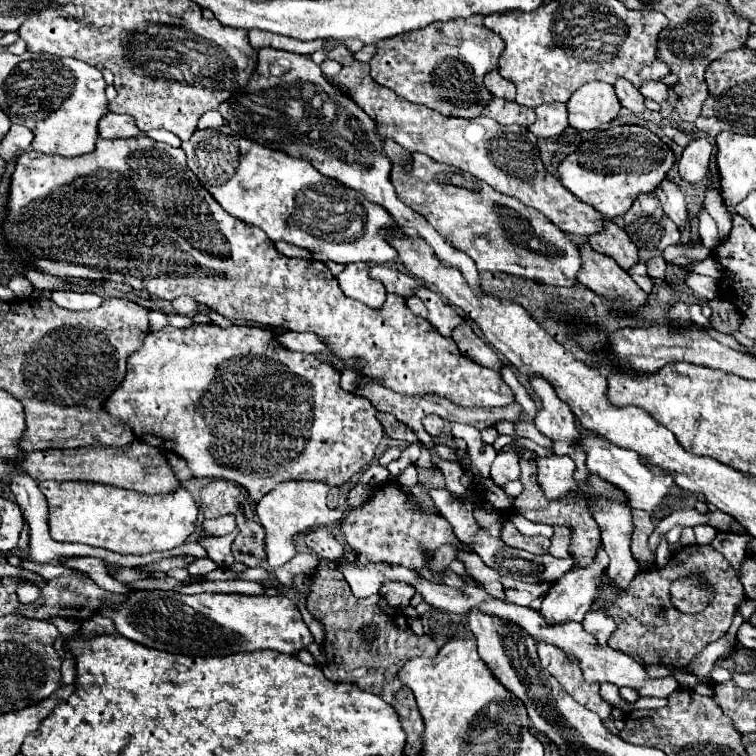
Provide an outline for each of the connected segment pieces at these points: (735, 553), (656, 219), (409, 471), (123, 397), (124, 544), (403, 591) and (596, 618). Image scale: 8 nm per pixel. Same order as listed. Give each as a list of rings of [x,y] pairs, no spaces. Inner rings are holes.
[[[718,532],[716,538],[710,542],[710,546],[714,550],[718,550],[730,564],[732,568],[738,572],[740,576],[740,568],[742,568],[742,562],[746,558],[746,538],[752,540],[752,536],[734,536],[734,534],[728,534],[728,532]]]
[[[640,194],[632,208],[624,214],[624,230],[638,248],[664,250],[680,240],[680,230],[660,210],[660,202],[654,194]],[[662,232],[661,239],[656,234]]]
[[[415,465],[408,466],[398,477],[398,482],[405,487],[413,486],[417,482],[418,472]]]
[[[194,324],[190,328],[166,326],[160,332],[148,332],[148,336],[144,338],[144,346],[128,358],[128,374],[122,386],[116,388],[114,394],[108,398],[108,412],[114,414],[114,418],[120,418],[122,422],[130,424],[136,438],[140,438],[142,442],[160,446],[166,452],[174,452],[182,456],[196,478],[234,480],[236,484],[246,488],[246,492],[250,494],[254,502],[258,502],[260,496],[268,494],[268,490],[272,490],[276,482],[284,482],[284,480],[316,480],[316,482],[328,484],[330,488],[338,488],[344,482],[348,482],[354,474],[358,474],[364,464],[370,464],[374,460],[374,452],[382,440],[384,428],[378,422],[376,418],[378,412],[372,406],[372,402],[368,402],[368,398],[360,398],[340,388],[340,372],[334,370],[334,366],[304,352],[294,352],[294,358],[296,358],[294,362],[296,368],[292,372],[292,350],[278,344],[278,332],[274,328],[262,328],[262,326],[220,328],[214,324],[204,324],[204,326]]]
[[[40,482],[48,502],[50,536],[58,542],[80,542],[118,554],[148,554],[178,548],[196,530],[198,506],[188,490],[176,494],[140,494],[94,482]]]
[[[388,582],[382,586],[380,594],[386,598],[386,602],[390,602],[390,606],[394,608],[408,608],[410,598],[416,594],[412,588],[402,586],[402,582]]]
[[[602,610],[596,612],[588,612],[586,618],[582,620],[582,626],[586,632],[590,632],[592,636],[596,636],[596,640],[600,644],[606,644],[608,638],[612,636],[612,632],[616,630],[616,622]]]

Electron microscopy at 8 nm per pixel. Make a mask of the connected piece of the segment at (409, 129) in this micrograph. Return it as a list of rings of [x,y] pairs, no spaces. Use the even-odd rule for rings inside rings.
[[[326,46],[324,50],[330,60],[342,62],[342,70],[336,80],[352,92],[354,102],[378,124],[378,134],[382,138],[392,138],[410,152],[422,152],[440,164],[448,164],[472,174],[506,196],[518,198],[522,204],[542,212],[562,232],[586,238],[604,230],[606,218],[598,210],[592,210],[592,206],[580,202],[572,192],[564,190],[560,180],[546,172],[540,160],[536,136],[528,132],[528,128],[518,124],[502,126],[484,116],[470,120],[446,118],[440,112],[412,104],[386,86],[374,82],[368,64],[354,60],[352,52],[348,52],[344,46]]]

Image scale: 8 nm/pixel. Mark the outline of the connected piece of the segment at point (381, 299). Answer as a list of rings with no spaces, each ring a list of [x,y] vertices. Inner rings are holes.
[[[352,262],[338,276],[340,288],[346,296],[364,302],[370,308],[380,308],[386,302],[386,290],[382,282],[376,282],[368,274],[366,262]]]

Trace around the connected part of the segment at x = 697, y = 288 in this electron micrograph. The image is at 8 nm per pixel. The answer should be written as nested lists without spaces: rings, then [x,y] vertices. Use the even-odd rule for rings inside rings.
[[[688,274],[684,278],[684,284],[694,290],[694,294],[702,300],[714,300],[718,298],[718,280],[710,276],[698,276],[698,274]]]

